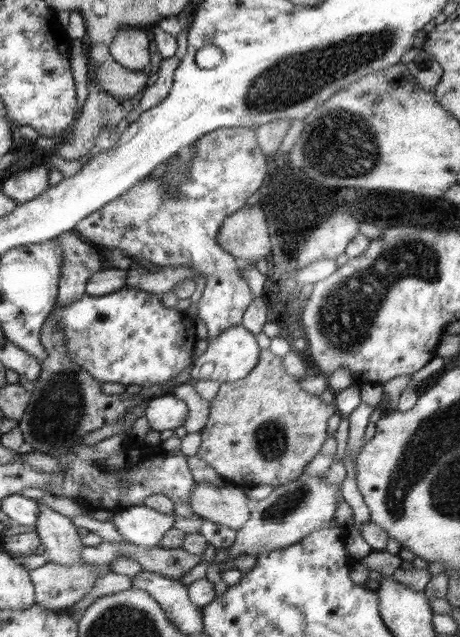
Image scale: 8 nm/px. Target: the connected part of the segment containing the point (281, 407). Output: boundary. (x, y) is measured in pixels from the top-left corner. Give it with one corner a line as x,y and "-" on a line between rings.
270,350
262,352
257,365
251,370
249,375
246,375
246,377
236,382
221,384
216,397
214,397
212,402
210,402
210,406
211,409
208,418
208,424
202,429
202,432
200,432
202,444
196,455
200,459
203,459
210,467
214,468
216,473
219,473
227,483
245,489
255,485
281,486
285,483
288,483
289,481
294,481
294,479
304,472
304,467
306,467
306,465
308,465
308,463
314,459
314,456
320,450
322,450
322,447
328,436
328,420
337,412
333,405
328,406
326,403
320,401
318,396
310,395
309,392
303,391
299,387
296,377
290,376
286,373
282,365
282,357
273,355

